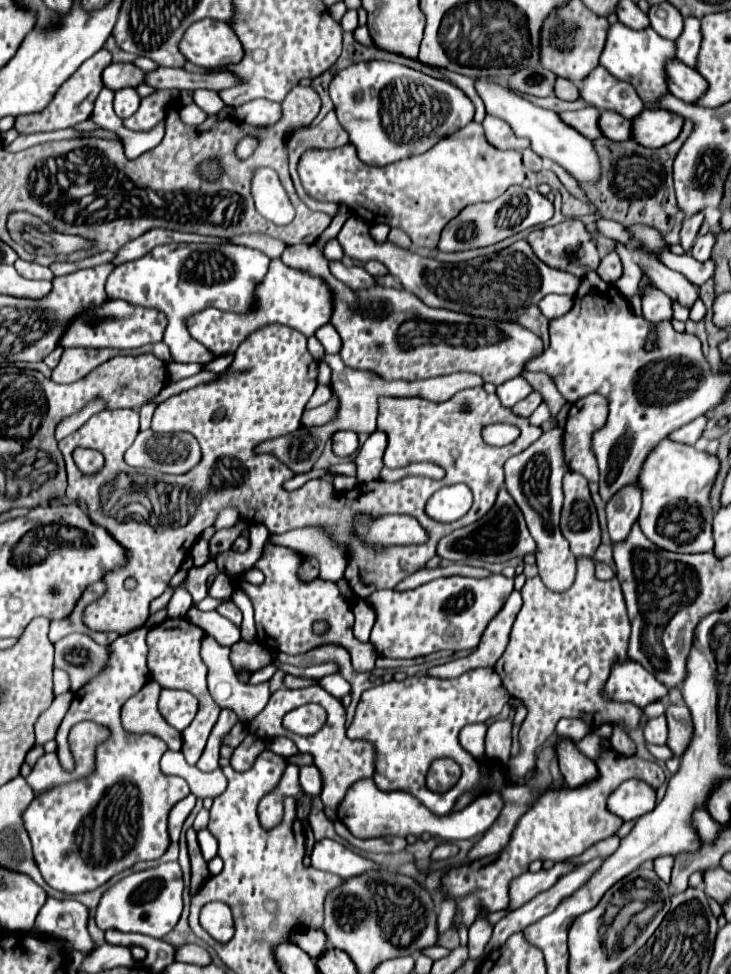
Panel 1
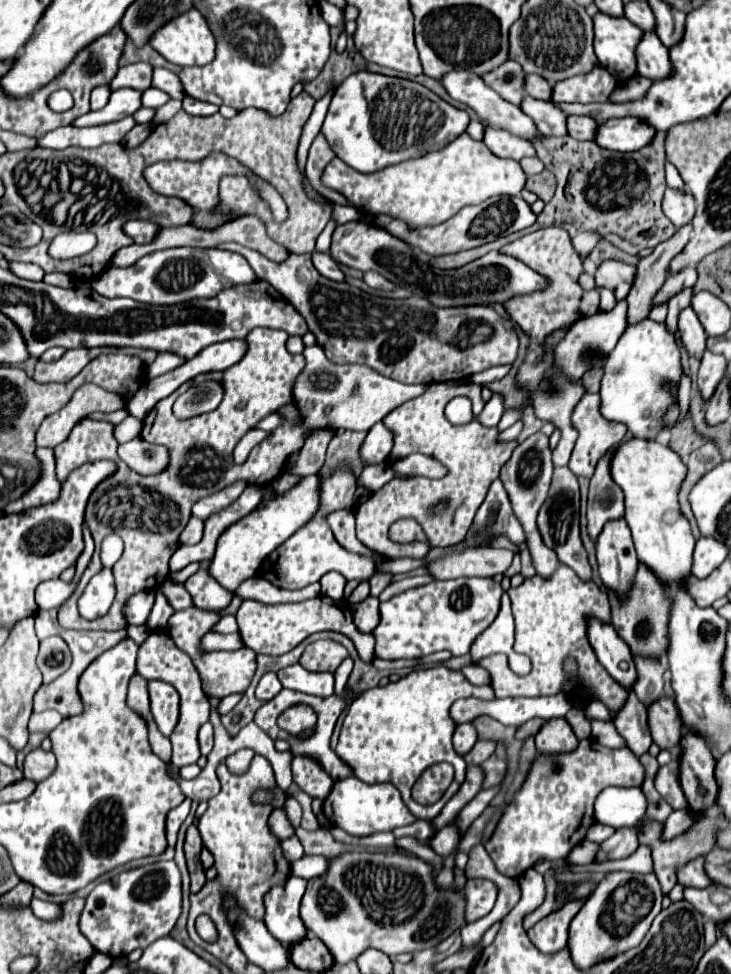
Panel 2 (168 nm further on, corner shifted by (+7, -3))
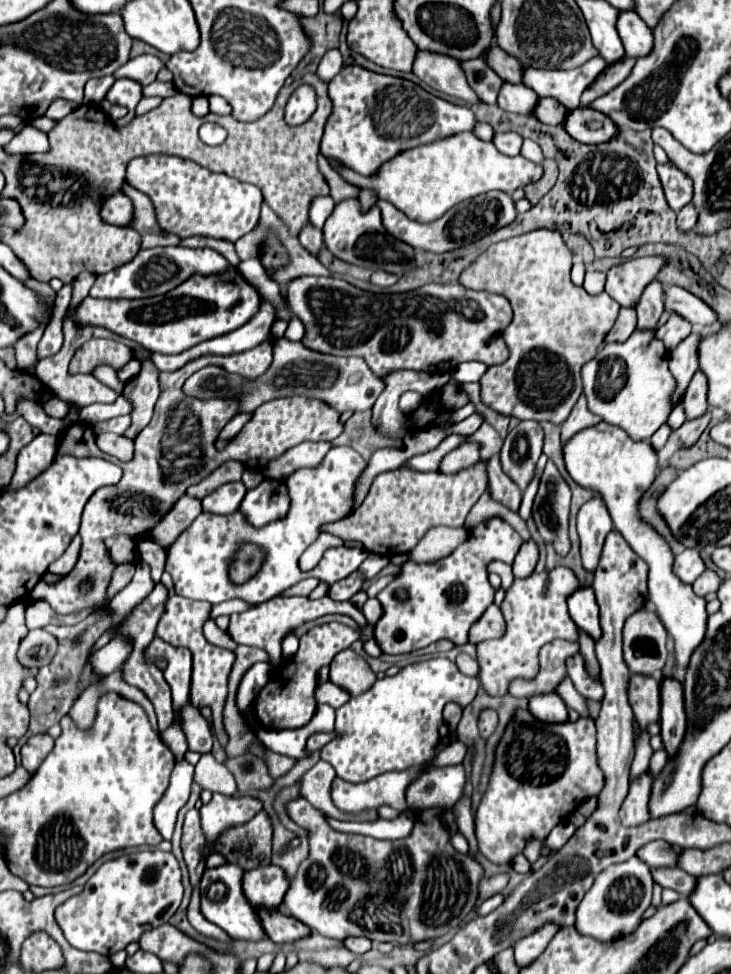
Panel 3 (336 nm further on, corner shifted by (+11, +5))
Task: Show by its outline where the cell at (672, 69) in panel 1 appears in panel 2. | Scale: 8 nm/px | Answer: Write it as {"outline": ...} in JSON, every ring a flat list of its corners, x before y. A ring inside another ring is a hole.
{"outline":[[644,33,636,49,636,59,638,59,638,75,648,79,662,79,674,71,674,67,670,65,668,49,662,45,656,33]]}

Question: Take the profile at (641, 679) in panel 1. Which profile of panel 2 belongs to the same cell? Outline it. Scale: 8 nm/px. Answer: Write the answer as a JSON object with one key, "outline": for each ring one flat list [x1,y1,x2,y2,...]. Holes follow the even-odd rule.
{"outline":[[590,619,588,639,596,651,600,665,610,673,610,677,618,681,618,685,622,685,624,689,632,689,634,677,638,677,634,669,634,659,630,647,618,637,614,627,610,623,606,625,596,619]]}

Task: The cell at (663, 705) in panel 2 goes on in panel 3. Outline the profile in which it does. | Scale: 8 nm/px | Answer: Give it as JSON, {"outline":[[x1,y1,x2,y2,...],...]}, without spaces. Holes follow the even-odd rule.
{"outline":[[632,673,628,683,628,701,636,721,646,729,648,723,660,719,660,681,656,677]]}

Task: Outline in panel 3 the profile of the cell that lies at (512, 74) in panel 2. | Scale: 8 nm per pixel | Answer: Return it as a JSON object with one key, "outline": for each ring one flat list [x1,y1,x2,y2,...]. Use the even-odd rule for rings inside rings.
{"outline":[[484,59,462,61,462,71,466,73,468,85,478,93,478,99,484,103,496,103,498,89,502,87,502,79,486,65]]}

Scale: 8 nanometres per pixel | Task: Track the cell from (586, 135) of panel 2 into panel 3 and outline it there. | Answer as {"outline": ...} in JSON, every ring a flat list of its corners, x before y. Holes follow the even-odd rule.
{"outline":[[540,97,538,105,534,107,534,117,546,125,562,125,566,113,568,109,562,109,562,105,550,97]]}

